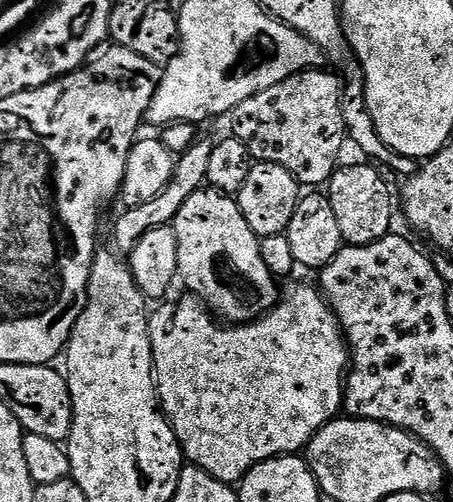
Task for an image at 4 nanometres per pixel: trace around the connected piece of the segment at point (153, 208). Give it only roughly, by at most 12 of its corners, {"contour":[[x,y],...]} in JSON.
{"contour":[[213,140],[177,158],[176,172],[146,205],[121,210],[115,250],[125,257],[150,229],[175,224],[178,209],[208,183]]}

